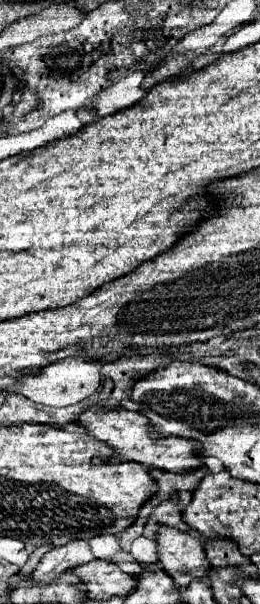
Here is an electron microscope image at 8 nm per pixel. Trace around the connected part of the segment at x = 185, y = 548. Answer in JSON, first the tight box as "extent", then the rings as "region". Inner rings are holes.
{"extent":[157,527,209,587],"region":[[[159,527],[157,553],[163,571],[173,577],[177,587],[187,587],[191,579],[201,579],[209,571],[209,561],[203,551],[203,543],[189,533],[175,531],[171,527]]]}

